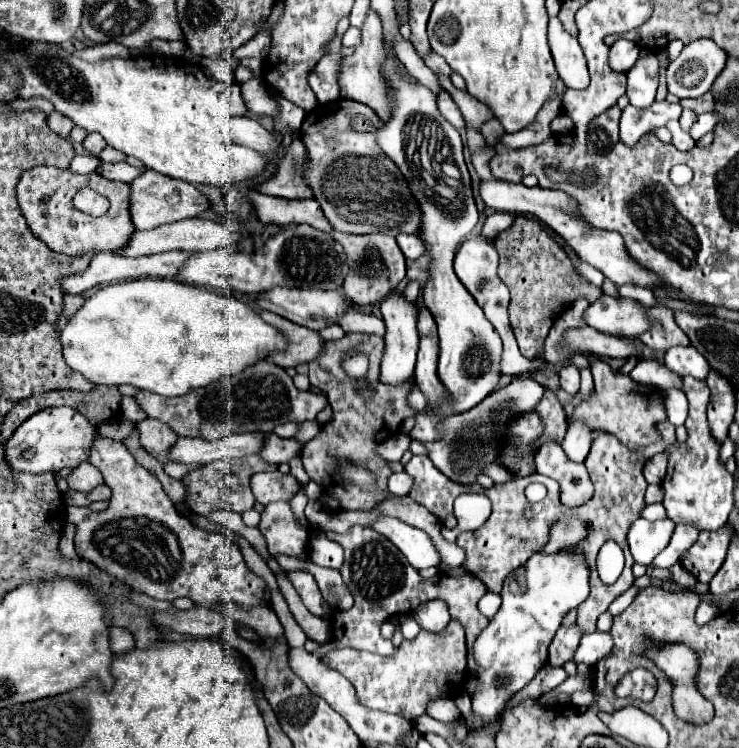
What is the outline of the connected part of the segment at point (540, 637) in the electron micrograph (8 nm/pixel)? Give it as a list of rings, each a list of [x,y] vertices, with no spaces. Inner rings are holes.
[[[579,551],[535,553],[529,557],[529,561],[523,567],[515,569],[505,579],[501,591],[503,605],[489,621],[489,627],[485,627],[485,631],[475,641],[475,659],[479,663],[477,679],[481,687],[471,697],[471,701],[473,701],[473,711],[483,715],[487,719],[487,725],[493,725],[497,721],[497,713],[505,707],[505,703],[513,697],[513,693],[521,691],[535,677],[535,673],[545,665],[547,647],[561,626],[563,617],[569,613],[569,609],[579,607],[579,603],[583,603],[587,595],[589,595],[589,565],[585,561],[585,555]]]

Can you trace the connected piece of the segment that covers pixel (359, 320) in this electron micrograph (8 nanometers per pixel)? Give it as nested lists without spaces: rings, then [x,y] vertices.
[[[355,307],[347,309],[343,313],[343,317],[339,319],[339,325],[343,327],[345,333],[351,333],[351,331],[357,331],[357,333],[375,333],[375,335],[383,335],[385,333],[383,319],[379,319],[375,315],[363,315]]]

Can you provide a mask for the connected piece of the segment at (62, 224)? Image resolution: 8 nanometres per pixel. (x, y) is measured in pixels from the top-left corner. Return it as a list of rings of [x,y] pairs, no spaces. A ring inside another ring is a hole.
[[[47,165],[33,167],[25,171],[17,183],[17,201],[29,223],[29,229],[57,253],[81,255],[91,249],[95,253],[115,251],[117,247],[123,247],[129,239],[129,233],[135,231],[129,219],[129,185],[107,181],[97,173],[77,175],[71,173],[69,169],[59,167],[47,167]],[[81,187],[93,187],[93,191],[105,195],[111,203],[109,213],[101,217],[91,217],[73,209],[71,199]]]

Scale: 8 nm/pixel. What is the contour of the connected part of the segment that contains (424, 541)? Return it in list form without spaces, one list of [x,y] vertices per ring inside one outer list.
[[[383,513],[377,515],[377,519],[371,523],[371,529],[393,541],[393,545],[403,551],[403,555],[415,569],[427,569],[439,565],[439,555],[433,549],[431,539],[427,537],[425,531]]]

